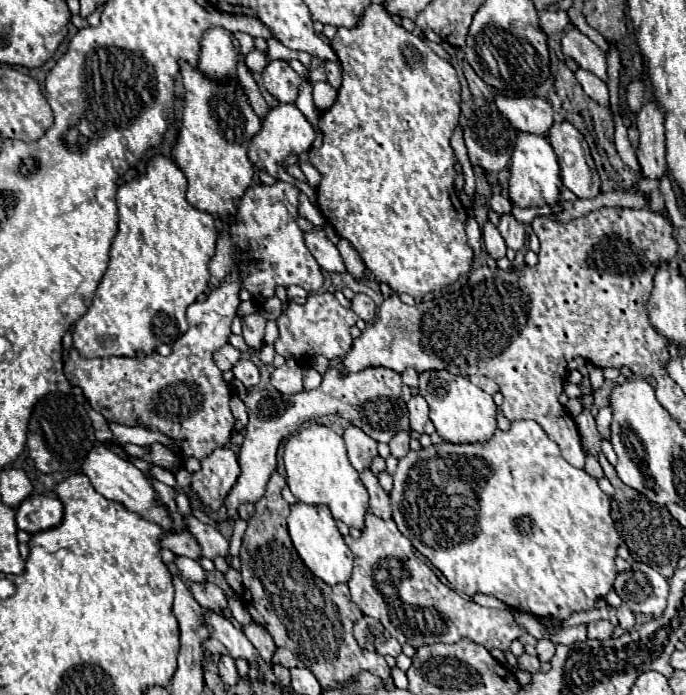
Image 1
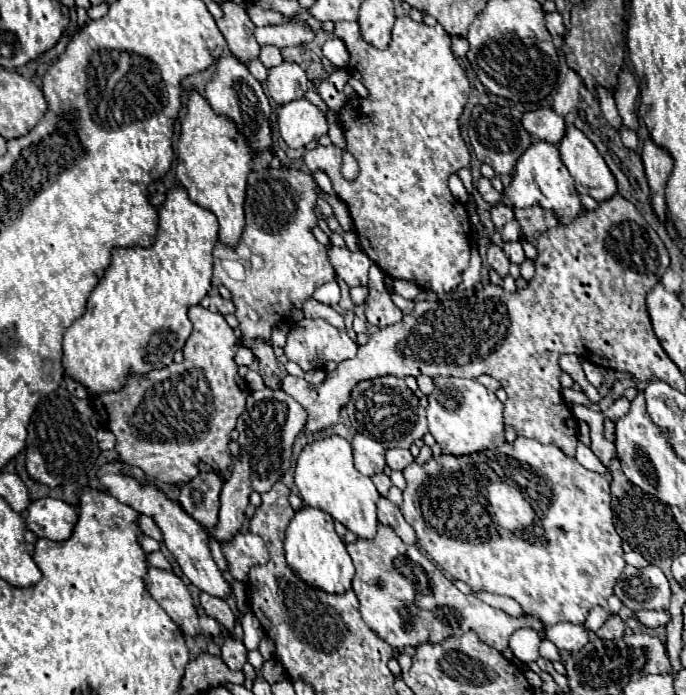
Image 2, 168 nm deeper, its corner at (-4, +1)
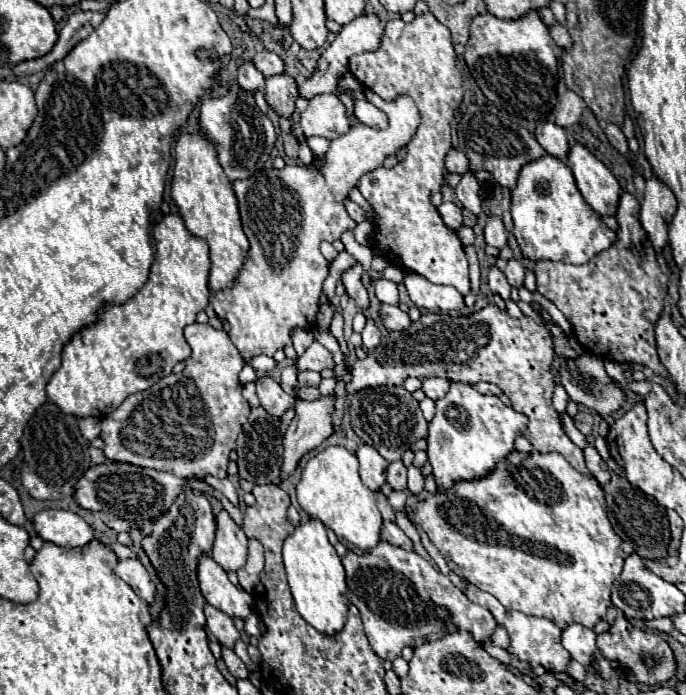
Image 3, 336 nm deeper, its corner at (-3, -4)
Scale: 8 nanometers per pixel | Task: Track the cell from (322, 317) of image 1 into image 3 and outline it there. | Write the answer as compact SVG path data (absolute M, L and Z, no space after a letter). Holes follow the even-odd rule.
M313 342L313 344L297 358L295 368L297 368L297 372L333 368L333 356L329 354L329 350L325 350L325 346L321 346L319 342Z

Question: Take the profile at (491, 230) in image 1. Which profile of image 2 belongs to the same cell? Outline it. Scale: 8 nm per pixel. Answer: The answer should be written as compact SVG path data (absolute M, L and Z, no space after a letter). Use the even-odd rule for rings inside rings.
M490 243L490 247L488 247L488 263L490 263L492 269L496 269L502 277L508 273L510 261L508 261L508 257L504 255L504 251L502 251L498 245L494 245L494 243Z

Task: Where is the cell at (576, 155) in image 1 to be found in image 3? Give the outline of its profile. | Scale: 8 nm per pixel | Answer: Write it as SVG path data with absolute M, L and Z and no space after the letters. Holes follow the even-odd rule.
M579 142L571 146L567 166L573 170L585 202L601 216L615 216L621 186L611 170Z

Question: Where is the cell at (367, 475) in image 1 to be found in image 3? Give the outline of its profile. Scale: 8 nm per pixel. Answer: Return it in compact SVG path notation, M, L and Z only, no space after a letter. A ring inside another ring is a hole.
M385 522L381 528L381 540L399 546L403 550L413 550L413 542L403 534L403 530L395 522Z

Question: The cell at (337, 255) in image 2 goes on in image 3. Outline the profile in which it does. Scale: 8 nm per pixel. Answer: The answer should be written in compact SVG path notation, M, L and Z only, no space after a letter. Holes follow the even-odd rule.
M355 264L347 272L343 272L343 286L345 286L349 298L353 298L357 302L357 306L361 310L365 310L369 306L369 296L367 296L363 282L361 282L361 274L363 274L361 264Z

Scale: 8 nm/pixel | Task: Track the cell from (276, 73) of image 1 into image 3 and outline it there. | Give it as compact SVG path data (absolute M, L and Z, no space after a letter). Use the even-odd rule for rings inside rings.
M279 74L267 78L267 88L265 88L265 100L267 104L281 116L289 118L291 112L295 110L295 100L297 100L297 84L291 76Z

